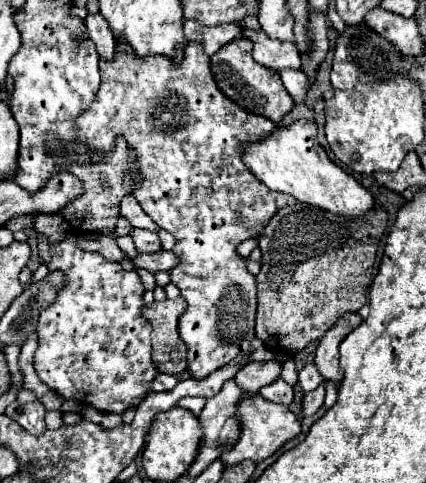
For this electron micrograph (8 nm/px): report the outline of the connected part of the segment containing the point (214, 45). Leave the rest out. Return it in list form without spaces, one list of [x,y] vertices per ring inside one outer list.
[[[185,21],[183,25],[185,31],[185,41],[197,41],[203,45],[203,51],[207,55],[213,55],[219,47],[223,47],[225,43],[233,41],[235,37],[239,37],[239,25],[217,25],[217,27],[203,27],[197,25],[195,21]]]

